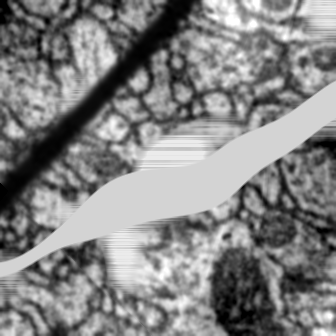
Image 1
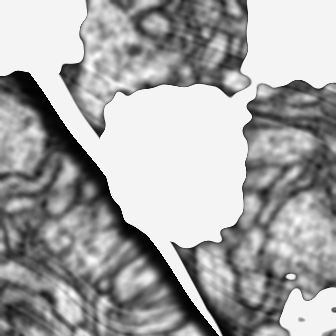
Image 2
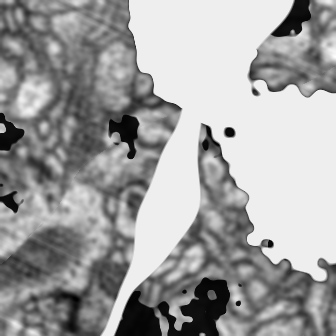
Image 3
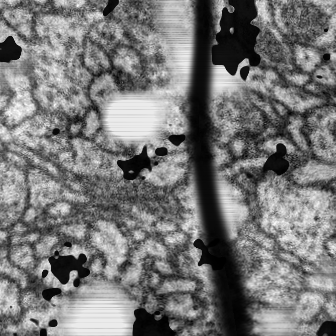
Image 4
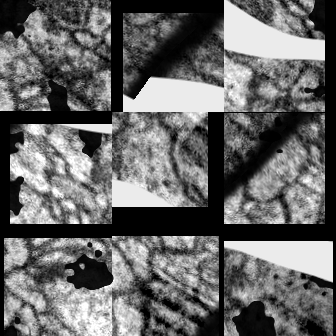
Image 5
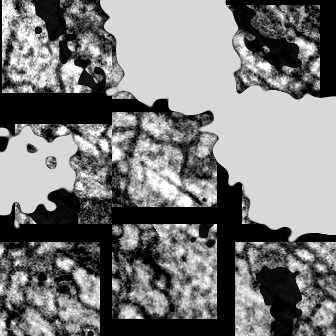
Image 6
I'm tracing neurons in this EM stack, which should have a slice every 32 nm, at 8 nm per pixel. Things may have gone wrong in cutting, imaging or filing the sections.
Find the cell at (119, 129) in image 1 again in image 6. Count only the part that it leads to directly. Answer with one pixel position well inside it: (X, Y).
(112, 149)

